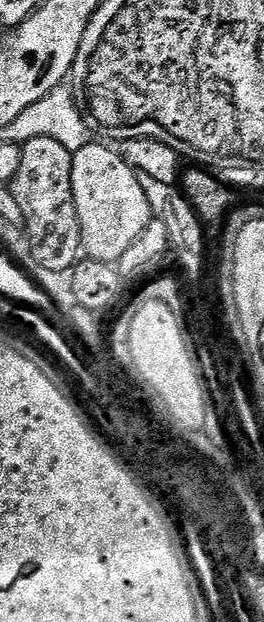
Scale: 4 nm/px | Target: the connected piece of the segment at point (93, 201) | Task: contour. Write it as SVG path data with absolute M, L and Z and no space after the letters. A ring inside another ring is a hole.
M90 143L81 148L81 152L73 154L73 190L75 191L75 211L79 211L79 227L81 228L81 248L84 256L91 261L102 263L120 262L123 251L143 235L154 216L149 196L143 191L137 173L121 158L120 152L108 149L105 145Z

